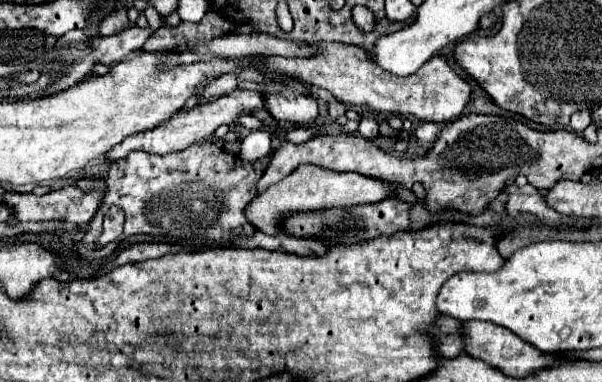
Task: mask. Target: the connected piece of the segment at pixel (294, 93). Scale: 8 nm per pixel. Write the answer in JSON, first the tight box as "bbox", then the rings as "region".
{"bbox":[267,80,319,124],"region":[[[291,80],[279,94],[267,94],[267,110],[275,120],[287,120],[295,124],[313,124],[319,118],[319,104],[313,98],[303,96],[303,84]]]}

